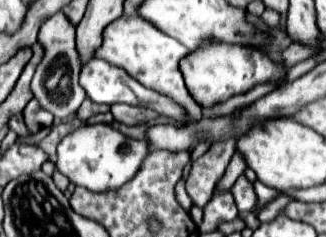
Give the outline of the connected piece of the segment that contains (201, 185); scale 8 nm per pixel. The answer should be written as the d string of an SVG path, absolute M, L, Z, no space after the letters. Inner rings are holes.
M227 140L221 144L213 144L191 168L187 178L187 194L191 196L193 204L199 208L205 208L209 202L209 196L213 196L215 184L221 180L233 152L235 152L235 140Z

